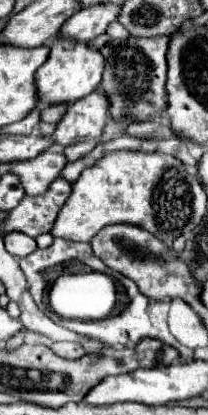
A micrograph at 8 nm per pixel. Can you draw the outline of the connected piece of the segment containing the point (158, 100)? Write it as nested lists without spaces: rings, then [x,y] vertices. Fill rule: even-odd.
[[[155,36],[155,38],[111,38],[103,48],[101,54],[105,58],[105,72],[101,78],[101,92],[109,100],[111,118],[127,116],[131,122],[153,122],[163,116],[167,106],[165,102],[165,74],[167,74],[167,44],[169,36]]]

